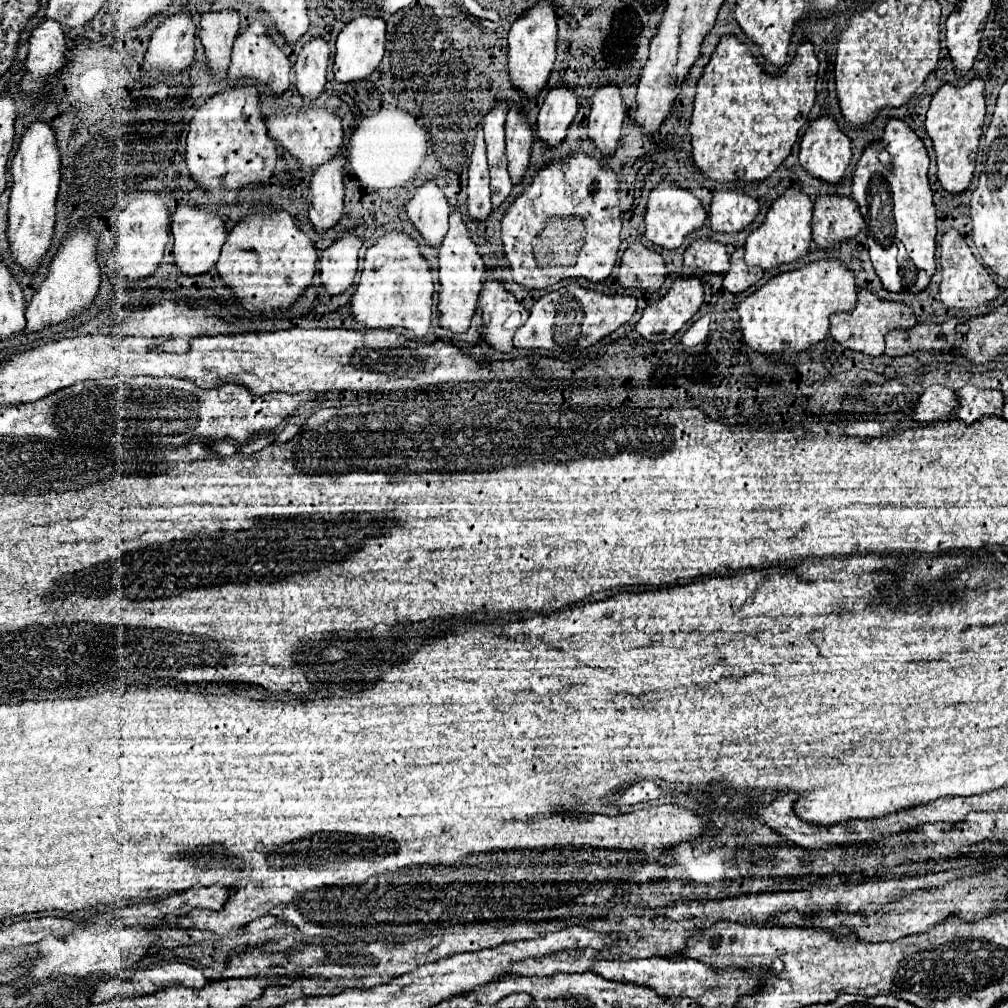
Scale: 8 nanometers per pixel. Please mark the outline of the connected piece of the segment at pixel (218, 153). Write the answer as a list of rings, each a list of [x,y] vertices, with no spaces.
[[[230,86],[194,108],[186,140],[190,176],[208,190],[238,192],[246,184],[266,182],[276,166],[276,142],[268,136],[256,86]]]

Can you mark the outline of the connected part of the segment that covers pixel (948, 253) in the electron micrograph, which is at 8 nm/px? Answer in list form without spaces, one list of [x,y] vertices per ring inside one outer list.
[[[950,228],[942,234],[940,240],[940,266],[942,266],[942,282],[940,282],[940,300],[946,308],[972,308],[982,306],[984,302],[998,296],[998,286],[988,274],[988,270],[974,258],[970,246],[958,230]]]

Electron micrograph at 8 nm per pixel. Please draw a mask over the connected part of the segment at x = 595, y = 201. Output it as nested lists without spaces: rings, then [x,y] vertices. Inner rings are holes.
[[[574,150],[568,156],[538,168],[532,184],[512,200],[500,220],[504,252],[514,270],[512,280],[524,288],[548,288],[562,278],[570,278],[570,270],[576,270],[576,260],[580,260],[580,248],[584,248],[584,278],[592,282],[608,278],[620,246],[622,220],[618,204],[618,176],[614,170],[606,168],[602,158],[592,158],[584,150]]]

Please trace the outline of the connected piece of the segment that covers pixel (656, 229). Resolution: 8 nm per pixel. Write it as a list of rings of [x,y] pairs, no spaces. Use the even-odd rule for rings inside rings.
[[[660,180],[658,188],[650,192],[648,206],[646,206],[646,232],[644,236],[662,248],[678,248],[684,240],[684,236],[696,228],[700,228],[706,222],[706,210],[702,208],[702,202],[692,194],[692,190],[680,188],[676,182]]]

